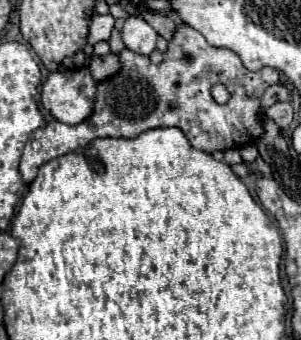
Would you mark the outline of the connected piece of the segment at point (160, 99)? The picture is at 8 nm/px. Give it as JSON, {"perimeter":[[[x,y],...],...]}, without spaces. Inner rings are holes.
{"perimeter":[[[180,23],[176,27],[174,37],[168,41],[164,61],[158,65],[154,65],[146,55],[134,53],[126,47],[120,51],[118,59],[122,69],[96,83],[94,111],[88,119],[78,125],[50,121],[32,133],[20,161],[24,183],[30,183],[46,161],[72,153],[96,137],[136,137],[142,131],[156,127],[180,127],[192,147],[212,153],[244,147],[264,133],[258,117],[260,99],[270,85],[280,81],[280,73],[272,67],[262,67],[260,71],[246,69],[244,79],[240,57],[230,49],[212,47],[190,25]],[[216,83],[222,83],[230,93],[226,105],[218,105],[210,95],[210,89]]]}

